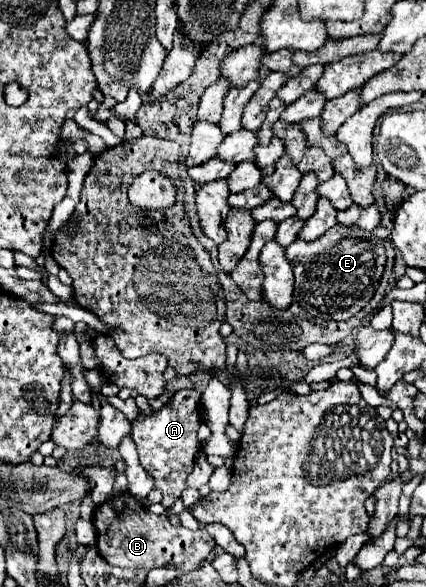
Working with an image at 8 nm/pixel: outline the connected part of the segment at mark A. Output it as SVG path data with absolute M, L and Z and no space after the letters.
M182 389L174 395L166 407L156 411L150 417L140 415L134 421L134 443L140 449L140 463L142 467L154 477L156 489L162 491L164 507L172 507L174 501L180 497L182 489L186 487L186 477L192 473L194 457L200 449L196 439L196 431L200 427L200 395L194 389Z

